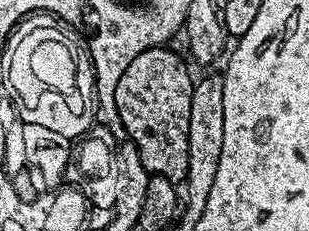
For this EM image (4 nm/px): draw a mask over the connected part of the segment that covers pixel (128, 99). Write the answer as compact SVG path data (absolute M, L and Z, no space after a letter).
M171 46L150 48L121 74L115 91L115 112L121 118L126 139L141 154L141 162L151 176L186 181L189 170L189 102L195 84L187 64Z

